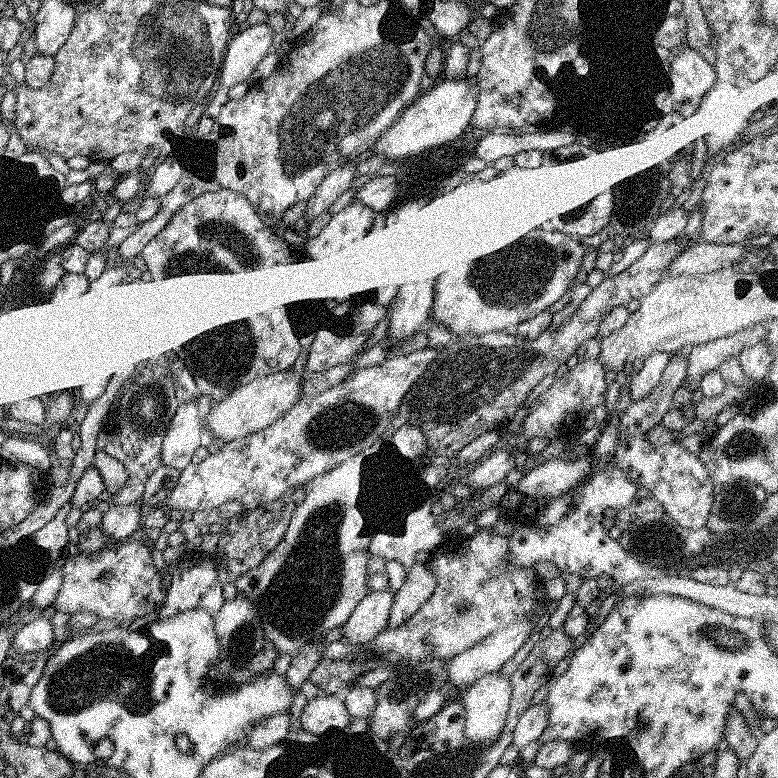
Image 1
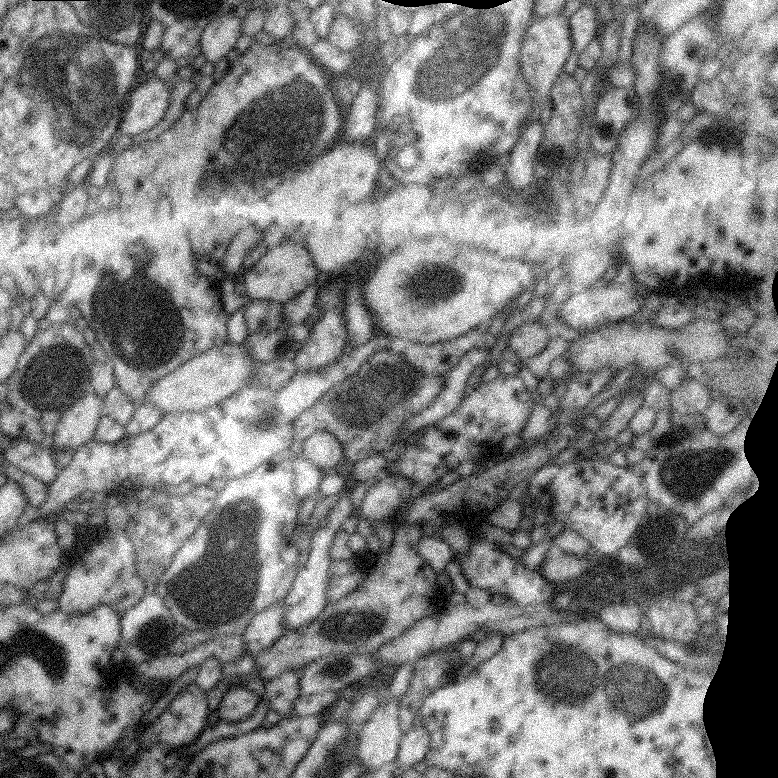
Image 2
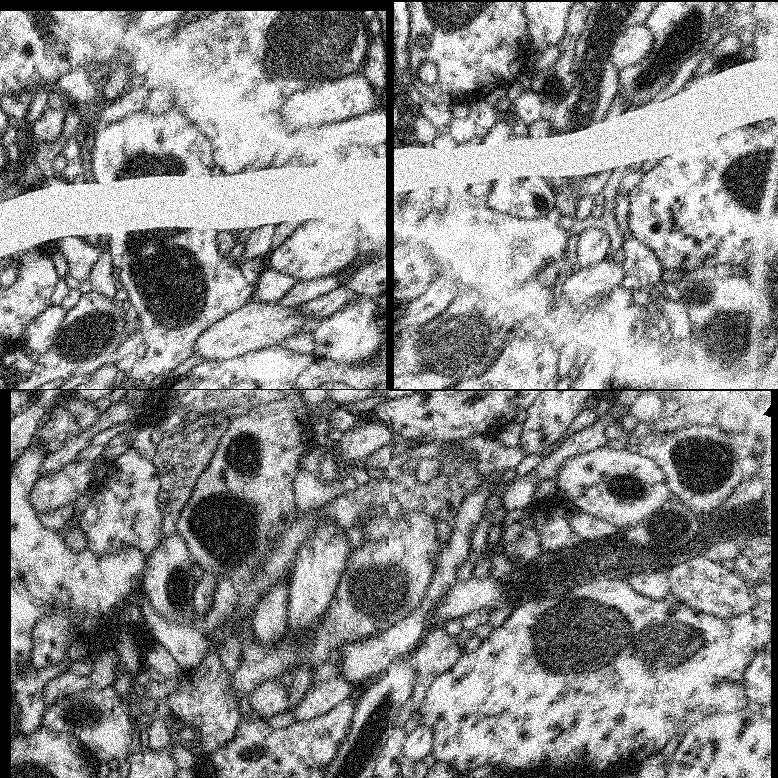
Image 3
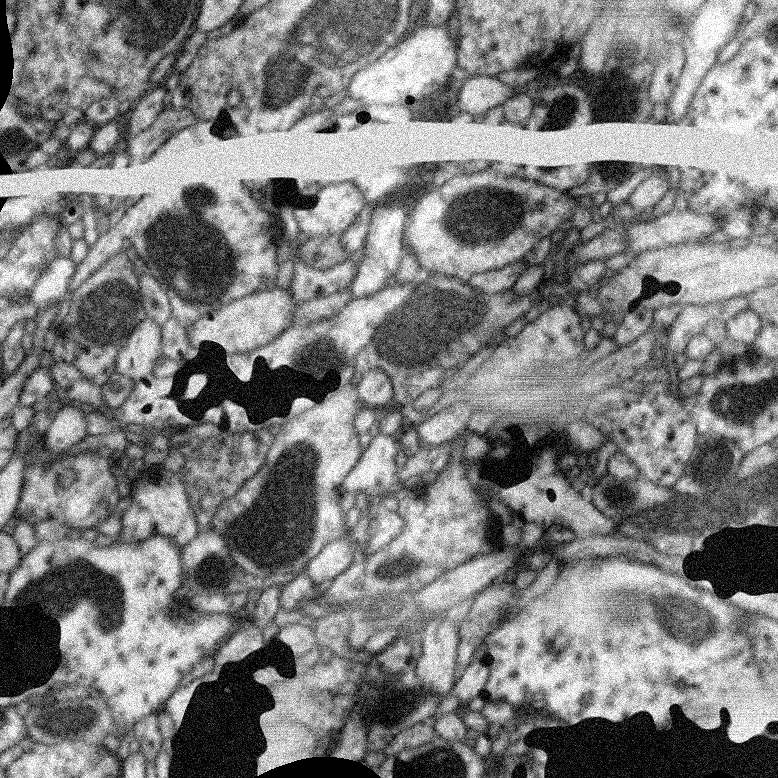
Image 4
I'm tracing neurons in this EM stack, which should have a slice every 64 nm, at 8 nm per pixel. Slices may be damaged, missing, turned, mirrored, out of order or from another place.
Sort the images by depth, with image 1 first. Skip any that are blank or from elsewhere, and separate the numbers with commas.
1, 4, 2, 3

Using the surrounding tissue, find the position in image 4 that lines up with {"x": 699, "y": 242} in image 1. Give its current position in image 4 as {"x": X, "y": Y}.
{"x": 686, "y": 205}

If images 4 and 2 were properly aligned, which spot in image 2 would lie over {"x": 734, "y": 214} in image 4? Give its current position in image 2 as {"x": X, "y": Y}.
{"x": 681, "y": 283}

